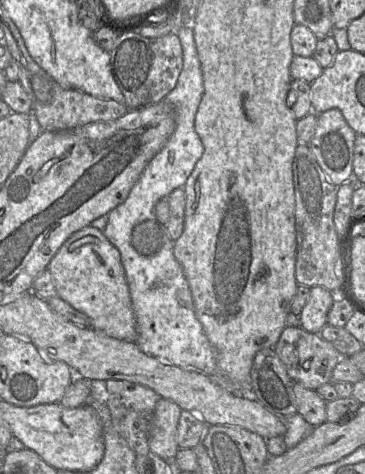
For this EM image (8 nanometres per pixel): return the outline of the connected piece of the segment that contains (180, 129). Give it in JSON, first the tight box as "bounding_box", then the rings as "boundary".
{"bounding_box":[90,27,219,376],"boundary":[[[182,27],[177,35],[183,49],[183,68],[176,86],[163,99],[163,102],[170,104],[174,109],[174,131],[161,150],[147,164],[126,200],[108,214],[93,220],[90,225],[102,231],[120,252],[136,318],[138,334],[136,344],[139,348],[148,355],[167,361],[180,368],[197,370],[207,376],[213,376],[219,372],[215,350],[196,317],[188,281],[182,266],[173,254],[174,242],[169,237],[165,225],[157,219],[154,212],[154,207],[159,200],[166,198],[173,190],[185,185],[204,151],[202,141],[194,127],[195,116],[204,91],[203,74],[194,39],[194,31],[192,27]]]}

